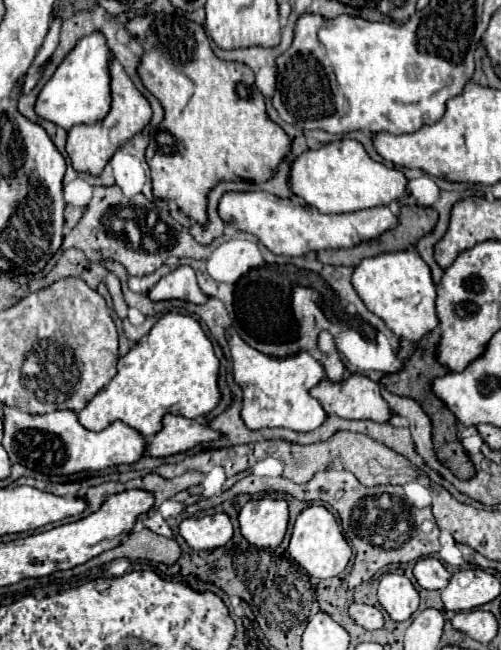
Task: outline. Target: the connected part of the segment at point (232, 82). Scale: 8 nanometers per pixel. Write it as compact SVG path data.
M148 12L144 16L138 14L130 18L126 30L138 44L146 42L146 50L142 52L136 72L142 84L164 108L164 120L146 148L154 196L174 200L192 220L206 222L206 194L212 186L216 186L220 180L266 182L278 162L288 154L290 140L286 132L266 116L264 96L254 86L254 72L246 64L220 60L208 44L204 26L184 18L182 14Z

